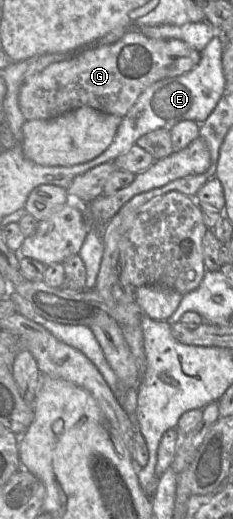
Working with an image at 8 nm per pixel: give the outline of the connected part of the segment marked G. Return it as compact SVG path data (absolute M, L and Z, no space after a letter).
M128 29L113 44L85 49L68 60L52 63L41 72L26 78L18 96L19 108L26 120L53 119L83 106L123 117L147 87L157 81L189 72L199 63L200 57L200 52L181 40L151 39L137 29Z

